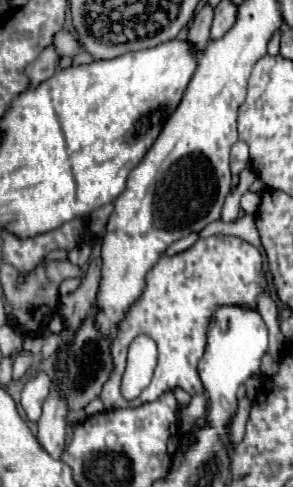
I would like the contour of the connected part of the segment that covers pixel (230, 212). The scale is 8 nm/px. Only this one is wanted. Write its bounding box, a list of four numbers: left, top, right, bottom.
[220,176,252,222]

